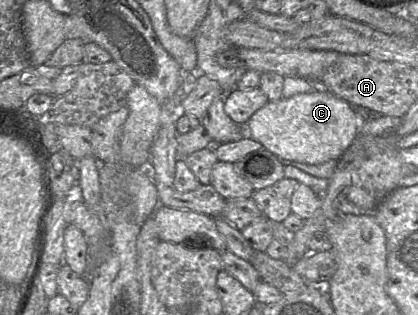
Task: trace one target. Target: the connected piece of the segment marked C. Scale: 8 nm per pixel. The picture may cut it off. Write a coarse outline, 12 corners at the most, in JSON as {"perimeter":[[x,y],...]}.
{"perimeter":[[331,92],[268,103],[247,135],[280,160],[339,160],[356,108]]}

